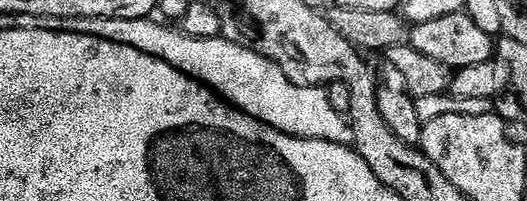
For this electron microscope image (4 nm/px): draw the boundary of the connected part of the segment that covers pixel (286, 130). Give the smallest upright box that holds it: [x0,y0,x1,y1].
[46,18,352,146]

